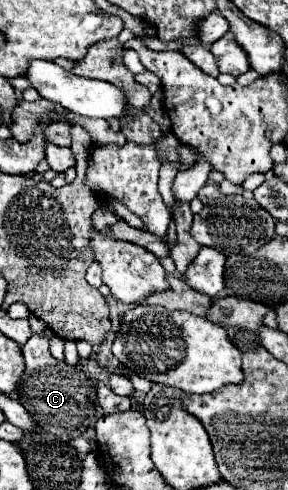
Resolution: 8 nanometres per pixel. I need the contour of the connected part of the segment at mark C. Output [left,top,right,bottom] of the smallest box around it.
[16,328,98,440]

